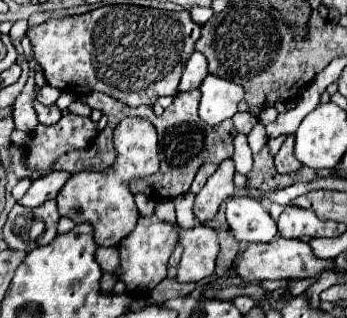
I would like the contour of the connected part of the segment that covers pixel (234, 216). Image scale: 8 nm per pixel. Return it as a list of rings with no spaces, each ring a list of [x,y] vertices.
[[[230,197],[226,221],[240,243],[270,243],[278,235],[276,221],[254,197]]]

